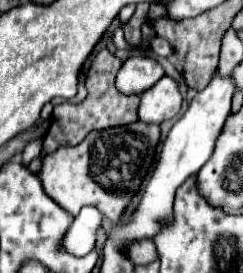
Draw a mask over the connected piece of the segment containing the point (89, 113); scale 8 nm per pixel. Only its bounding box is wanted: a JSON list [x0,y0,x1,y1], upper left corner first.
[29,50,139,174]

